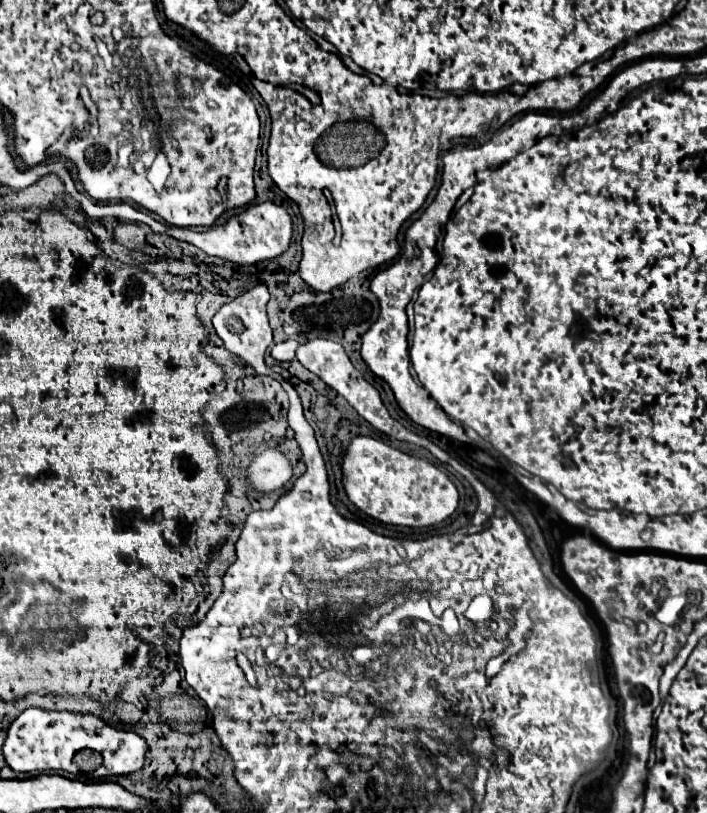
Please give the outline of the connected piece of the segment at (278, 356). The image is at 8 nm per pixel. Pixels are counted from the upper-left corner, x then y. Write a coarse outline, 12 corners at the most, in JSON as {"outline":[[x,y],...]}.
{"outline":[[299,342],[275,344],[271,356],[277,362],[293,360]]}

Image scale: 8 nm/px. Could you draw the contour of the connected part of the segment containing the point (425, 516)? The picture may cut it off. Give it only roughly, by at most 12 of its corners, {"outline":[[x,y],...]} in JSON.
{"outline":[[369,436],[343,460],[349,500],[383,524],[433,526],[459,504],[437,466]]}

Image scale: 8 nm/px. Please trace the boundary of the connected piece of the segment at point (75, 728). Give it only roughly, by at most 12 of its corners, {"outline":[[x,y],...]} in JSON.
{"outline":[[29,708],[7,730],[15,772],[139,772],[145,738],[93,714]]}

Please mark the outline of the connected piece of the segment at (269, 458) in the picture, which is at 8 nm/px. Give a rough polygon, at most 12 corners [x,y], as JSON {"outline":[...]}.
{"outline":[[279,448],[251,458],[245,478],[257,492],[275,492],[293,478]]}

